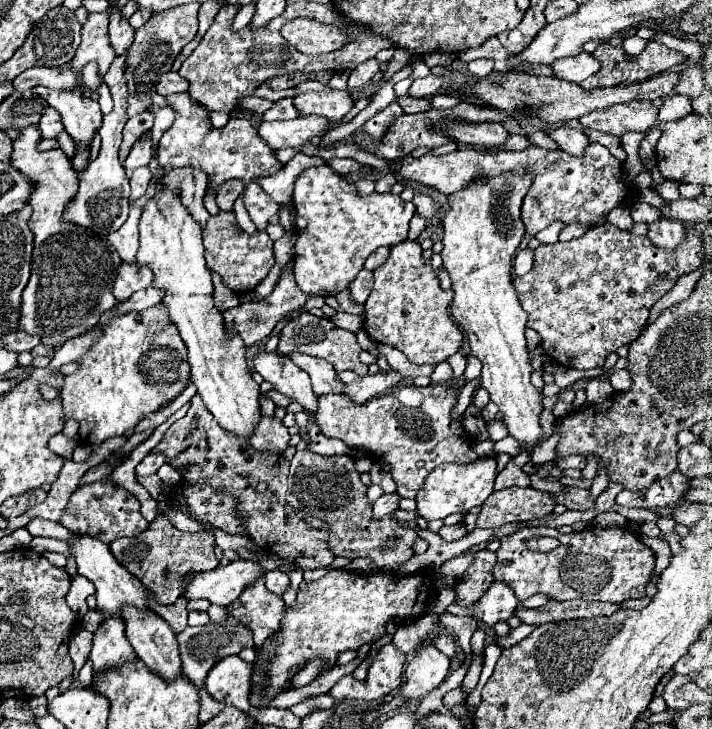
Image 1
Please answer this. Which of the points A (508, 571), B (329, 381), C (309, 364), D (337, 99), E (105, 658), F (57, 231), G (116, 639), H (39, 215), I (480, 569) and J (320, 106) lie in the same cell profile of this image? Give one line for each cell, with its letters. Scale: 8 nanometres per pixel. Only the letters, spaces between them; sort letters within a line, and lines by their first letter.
A
B C
D J
E G
F H
I

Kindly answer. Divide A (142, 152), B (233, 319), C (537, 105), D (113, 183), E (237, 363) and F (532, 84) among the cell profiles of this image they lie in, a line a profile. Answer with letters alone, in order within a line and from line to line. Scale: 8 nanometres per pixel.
A
B
C F
D
E

